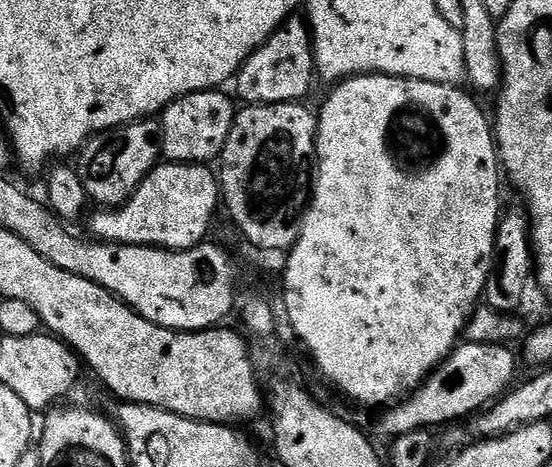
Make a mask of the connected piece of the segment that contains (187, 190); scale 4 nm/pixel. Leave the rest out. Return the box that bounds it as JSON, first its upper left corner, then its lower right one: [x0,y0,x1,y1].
[91,163,221,249]

